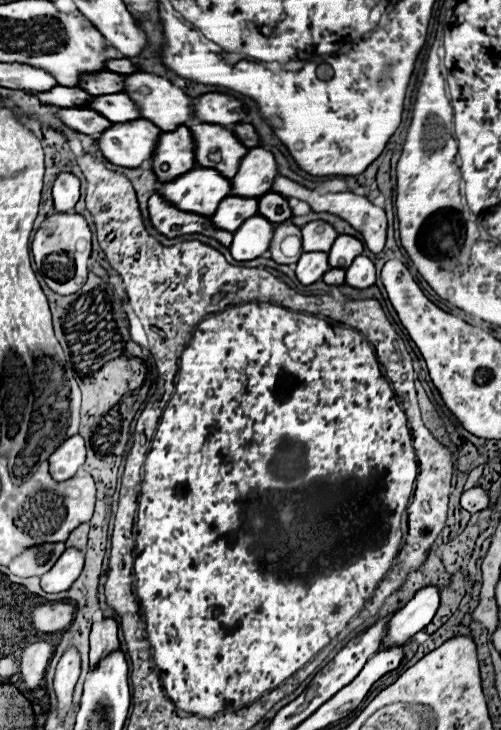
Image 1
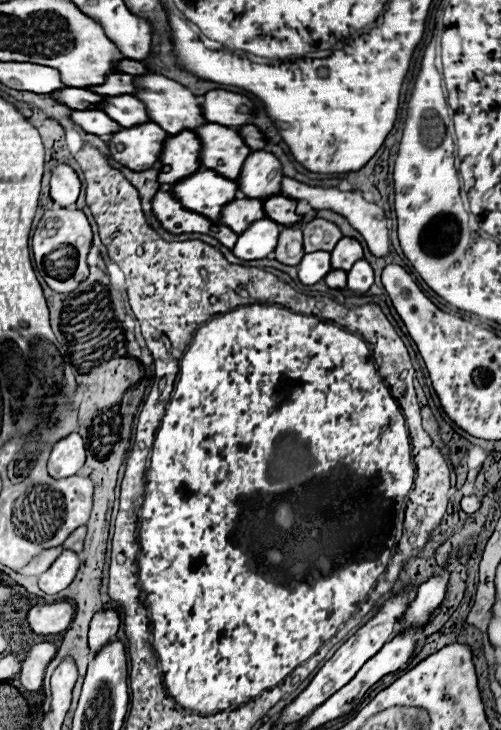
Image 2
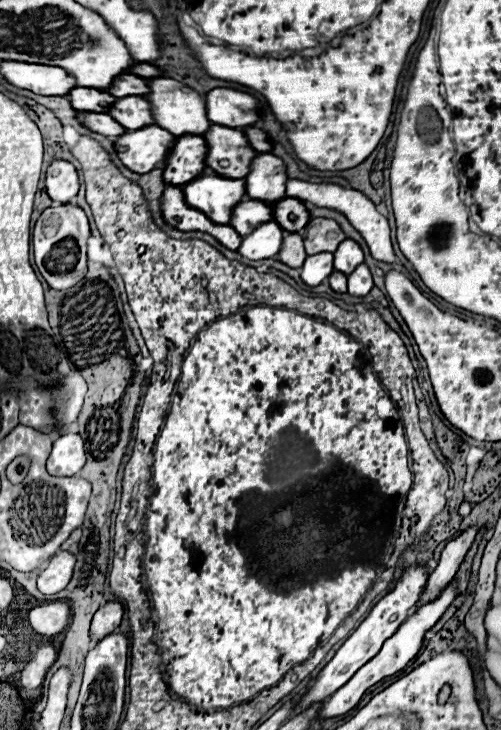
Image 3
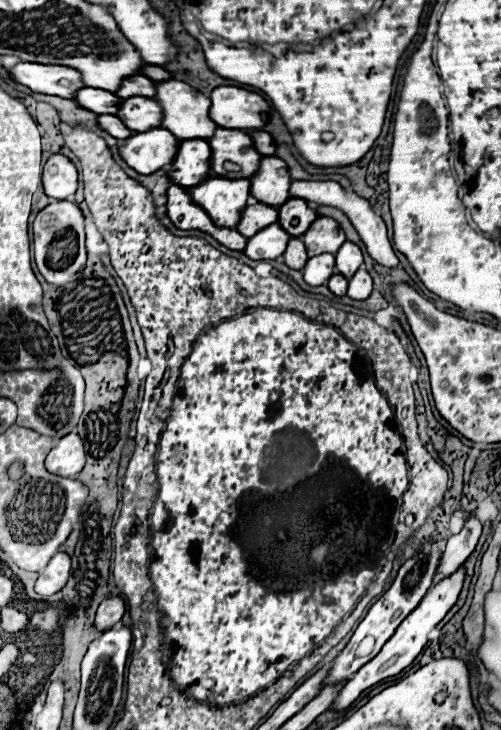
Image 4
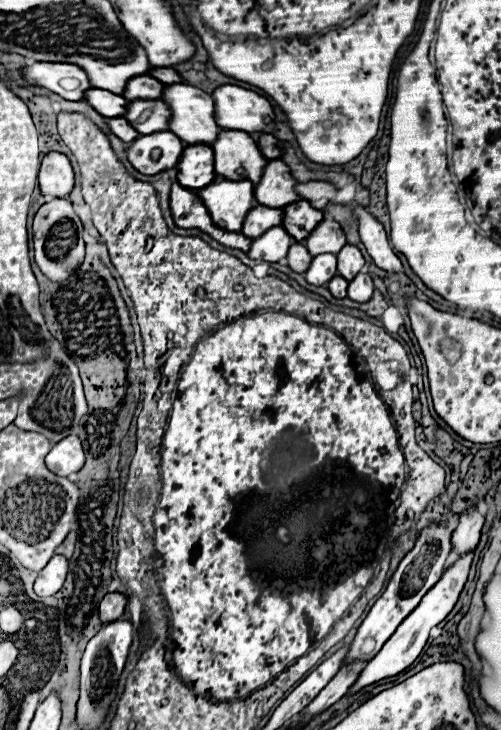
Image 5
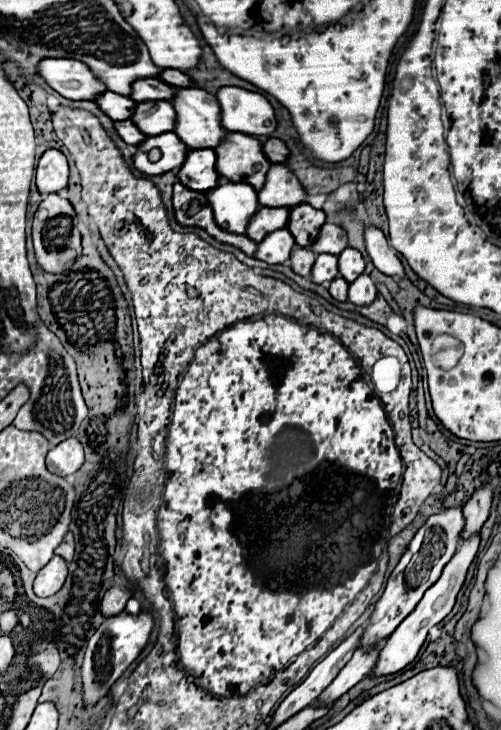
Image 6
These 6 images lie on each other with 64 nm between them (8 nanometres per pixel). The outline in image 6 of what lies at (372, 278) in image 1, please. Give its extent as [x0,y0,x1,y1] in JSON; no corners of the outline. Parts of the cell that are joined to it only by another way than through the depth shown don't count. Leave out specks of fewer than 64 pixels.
[348,274,376,304]

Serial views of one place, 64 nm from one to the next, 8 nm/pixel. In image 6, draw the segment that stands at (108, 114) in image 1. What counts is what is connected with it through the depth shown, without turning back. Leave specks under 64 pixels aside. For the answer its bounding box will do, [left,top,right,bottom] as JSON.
[130,100,176,136]

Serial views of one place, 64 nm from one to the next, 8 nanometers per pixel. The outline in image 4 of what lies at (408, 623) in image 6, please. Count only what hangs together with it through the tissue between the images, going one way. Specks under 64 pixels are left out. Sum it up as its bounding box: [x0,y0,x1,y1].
[330,568,464,710]

